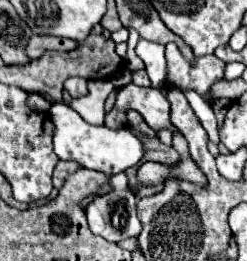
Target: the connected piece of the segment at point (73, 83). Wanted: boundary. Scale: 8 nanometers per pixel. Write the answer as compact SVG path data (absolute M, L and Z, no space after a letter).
M70 78L66 82L66 90L72 98L80 98L80 96L86 96L88 94L88 82L82 80L82 78Z

